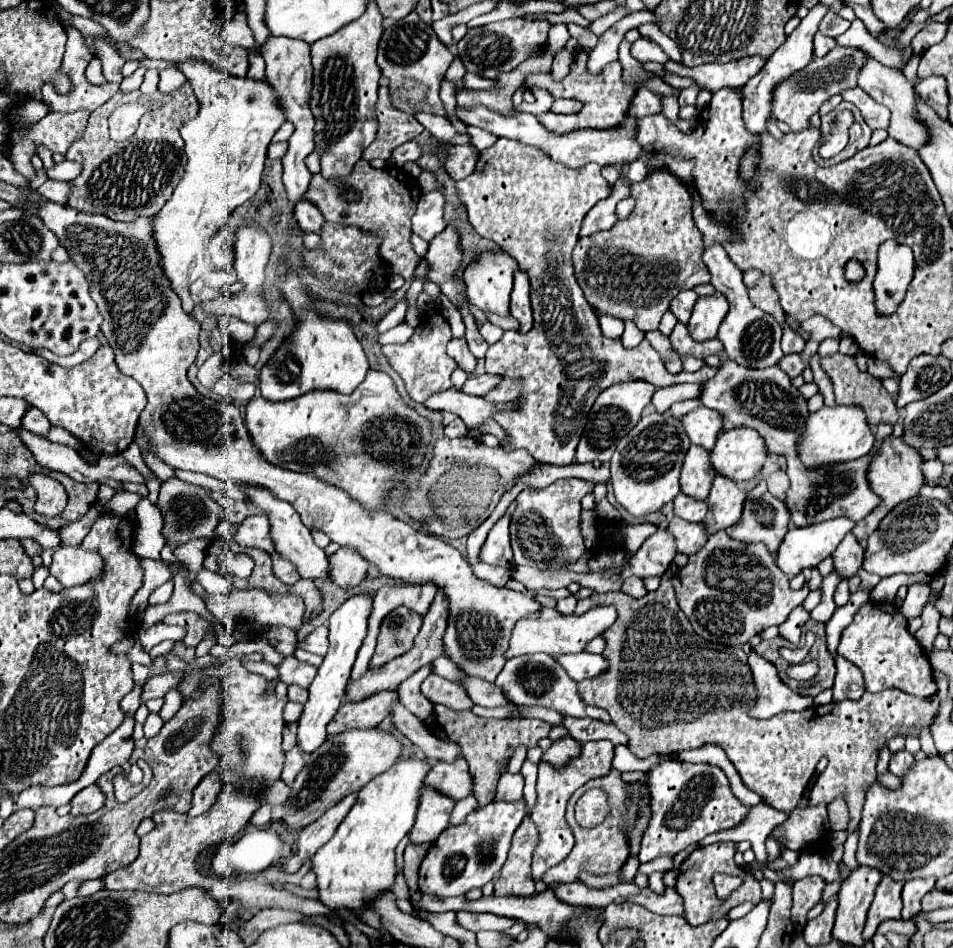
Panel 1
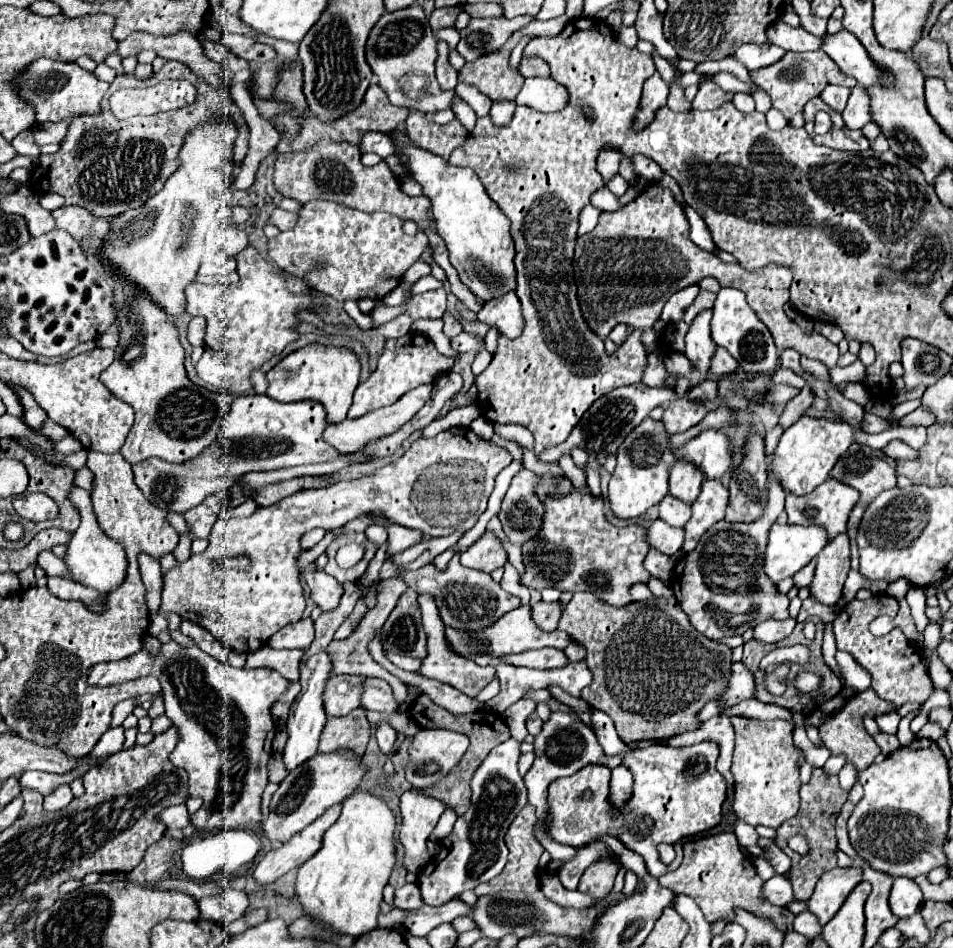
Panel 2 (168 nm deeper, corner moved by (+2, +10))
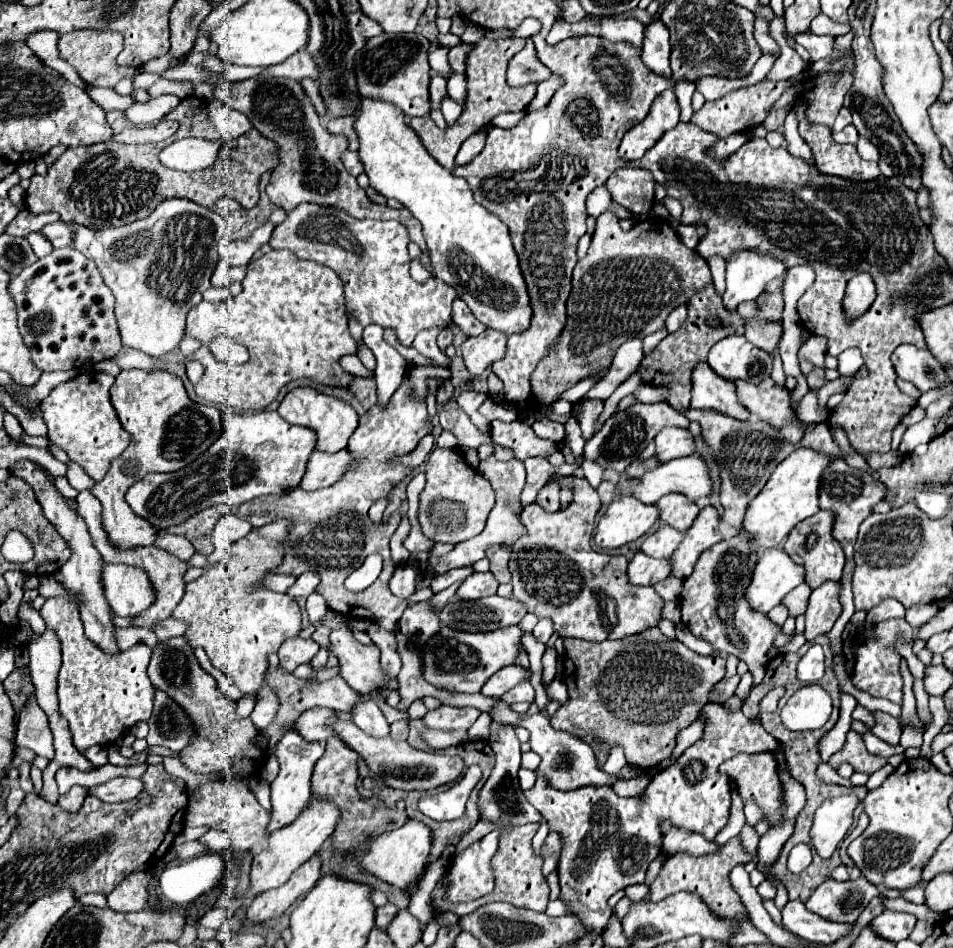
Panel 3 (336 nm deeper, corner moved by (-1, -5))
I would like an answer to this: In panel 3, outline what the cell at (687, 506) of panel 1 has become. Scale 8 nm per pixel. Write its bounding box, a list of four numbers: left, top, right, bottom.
[640,524,682,558]

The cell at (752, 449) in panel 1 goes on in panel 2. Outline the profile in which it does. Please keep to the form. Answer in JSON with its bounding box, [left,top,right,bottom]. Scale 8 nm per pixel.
[675,431,733,479]

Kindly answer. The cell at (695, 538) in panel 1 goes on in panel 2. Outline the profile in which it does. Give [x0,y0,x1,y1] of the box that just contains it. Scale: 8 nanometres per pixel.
[647,519,685,555]

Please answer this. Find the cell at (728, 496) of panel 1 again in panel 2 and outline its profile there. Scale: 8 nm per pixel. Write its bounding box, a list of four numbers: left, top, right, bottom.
[683,479,729,553]

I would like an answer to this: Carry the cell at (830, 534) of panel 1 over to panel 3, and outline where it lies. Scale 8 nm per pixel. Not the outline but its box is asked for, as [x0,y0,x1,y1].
[744,548,802,614]

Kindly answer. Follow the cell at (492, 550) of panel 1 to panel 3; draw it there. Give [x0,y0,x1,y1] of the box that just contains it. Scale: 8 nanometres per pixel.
[456,572,498,600]

